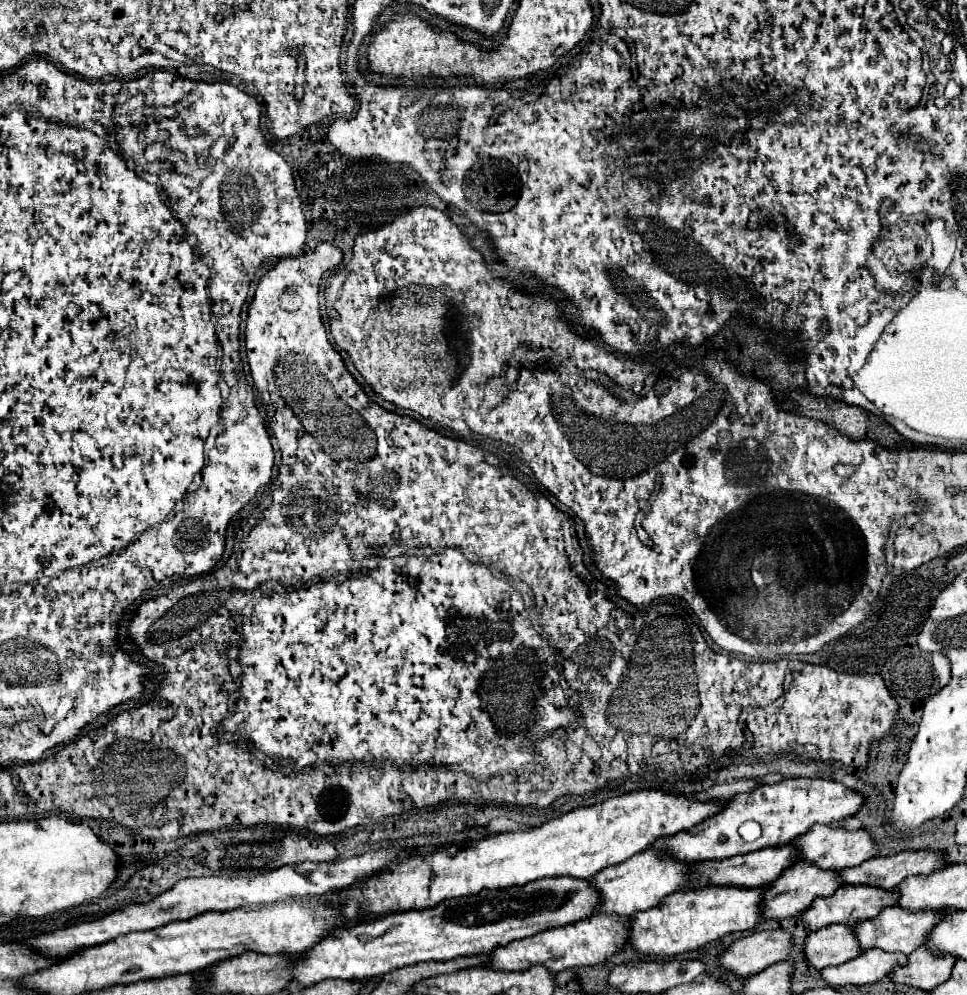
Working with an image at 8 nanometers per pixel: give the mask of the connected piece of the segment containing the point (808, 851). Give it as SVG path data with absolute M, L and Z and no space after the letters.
M815 825L809 833L803 837L797 837L793 841L801 849L801 857L817 863L821 869L847 869L861 865L863 861L879 855L879 847L875 845L869 831L849 831L845 827L829 827L829 825Z

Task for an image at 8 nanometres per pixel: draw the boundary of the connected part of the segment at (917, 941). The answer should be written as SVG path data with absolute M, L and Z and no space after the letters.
M887 907L881 911L879 917L869 919L869 921L861 921L855 925L855 935L861 943L861 949L885 949L885 951L897 951L903 955L913 953L917 947L923 945L923 941L929 939L929 933L933 931L933 925L937 925L937 921L943 921L949 913L905 913L905 909L897 909L897 907Z

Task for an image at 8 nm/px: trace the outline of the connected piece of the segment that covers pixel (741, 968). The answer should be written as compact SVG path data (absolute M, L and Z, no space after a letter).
M759 931L737 939L719 957L719 963L741 977L753 977L769 965L785 961L791 955L791 947L793 937L789 931Z

